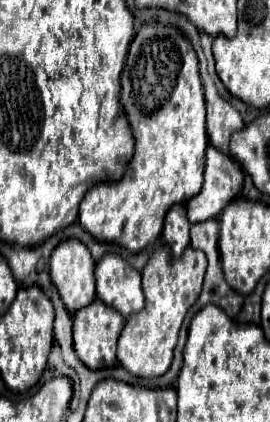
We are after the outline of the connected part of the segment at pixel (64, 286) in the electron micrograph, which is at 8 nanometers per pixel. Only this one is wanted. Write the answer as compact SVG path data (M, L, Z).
M76 238L64 240L54 248L50 256L50 276L70 312L84 308L96 298L94 260L86 244Z

